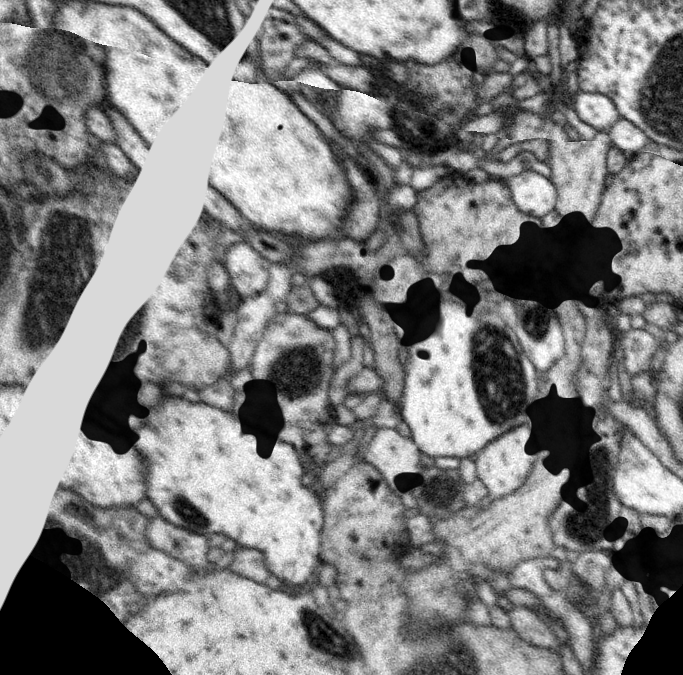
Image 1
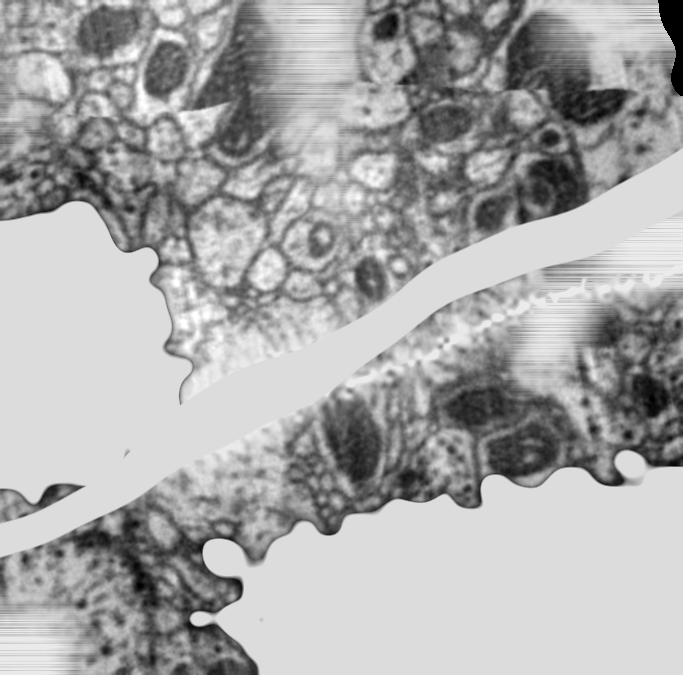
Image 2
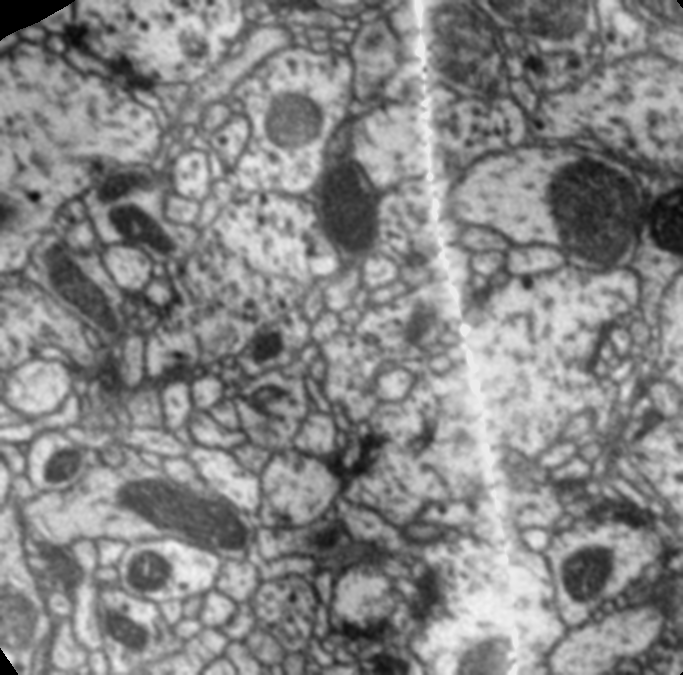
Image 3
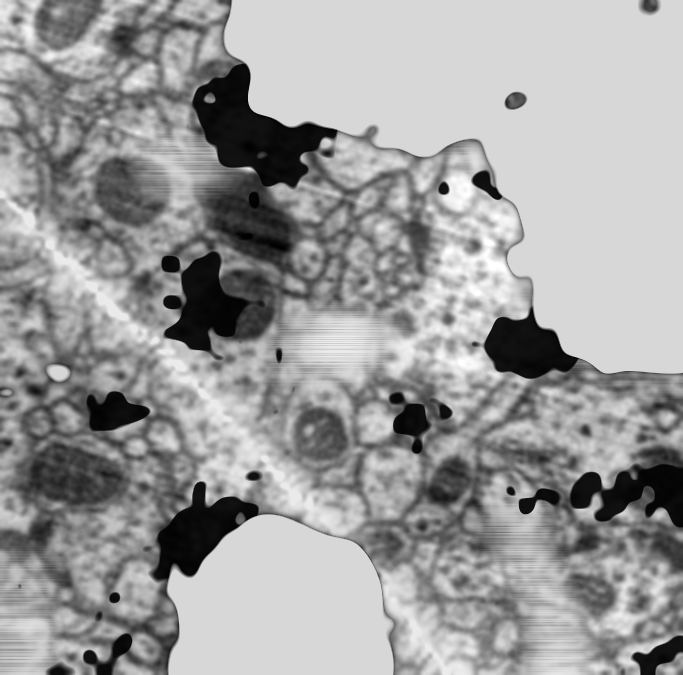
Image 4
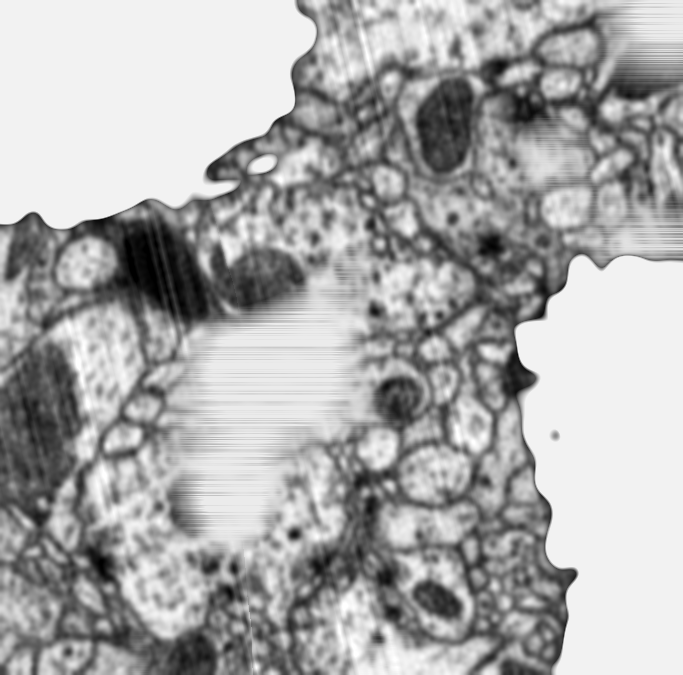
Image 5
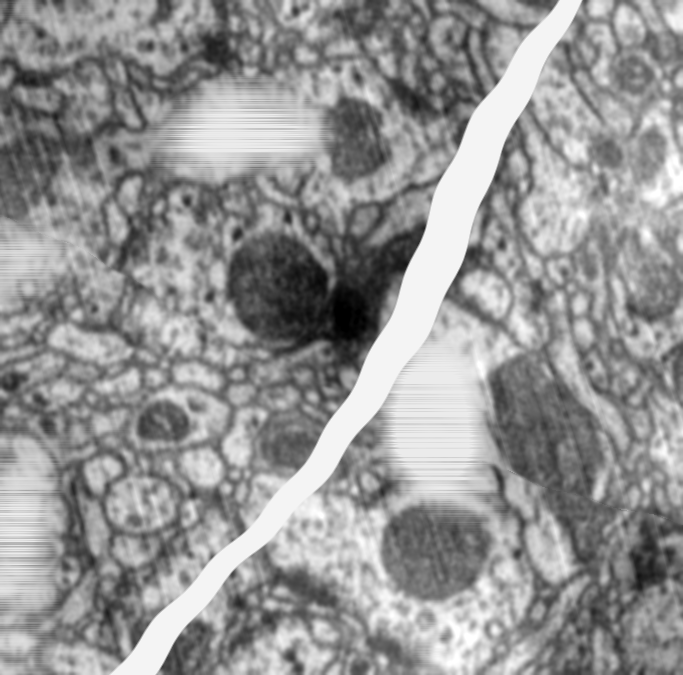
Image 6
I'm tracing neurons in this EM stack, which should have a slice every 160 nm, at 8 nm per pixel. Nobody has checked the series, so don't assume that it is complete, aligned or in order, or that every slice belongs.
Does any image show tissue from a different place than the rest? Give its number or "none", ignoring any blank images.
1

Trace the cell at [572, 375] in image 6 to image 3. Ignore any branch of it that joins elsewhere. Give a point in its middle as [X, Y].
[459, 45]

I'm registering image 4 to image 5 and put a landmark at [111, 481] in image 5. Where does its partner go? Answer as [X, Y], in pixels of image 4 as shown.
[466, 178]

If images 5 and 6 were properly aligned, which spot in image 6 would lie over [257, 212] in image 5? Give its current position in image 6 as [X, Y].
[268, 204]

